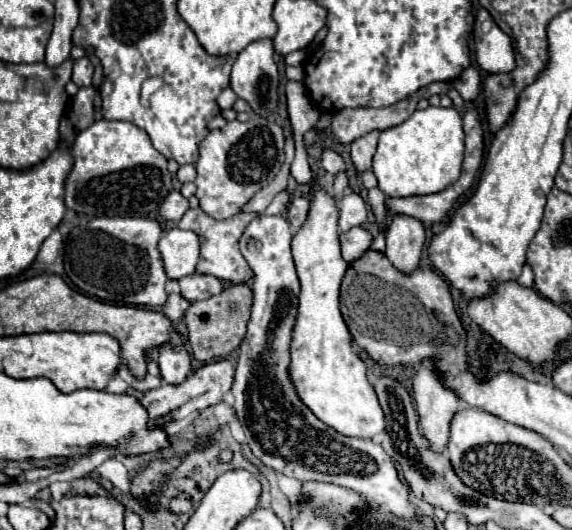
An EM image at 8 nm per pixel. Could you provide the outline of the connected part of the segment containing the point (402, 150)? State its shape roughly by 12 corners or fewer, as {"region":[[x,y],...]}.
{"region":[[453,107],[381,131],[373,173],[387,197],[431,195],[463,163]]}

